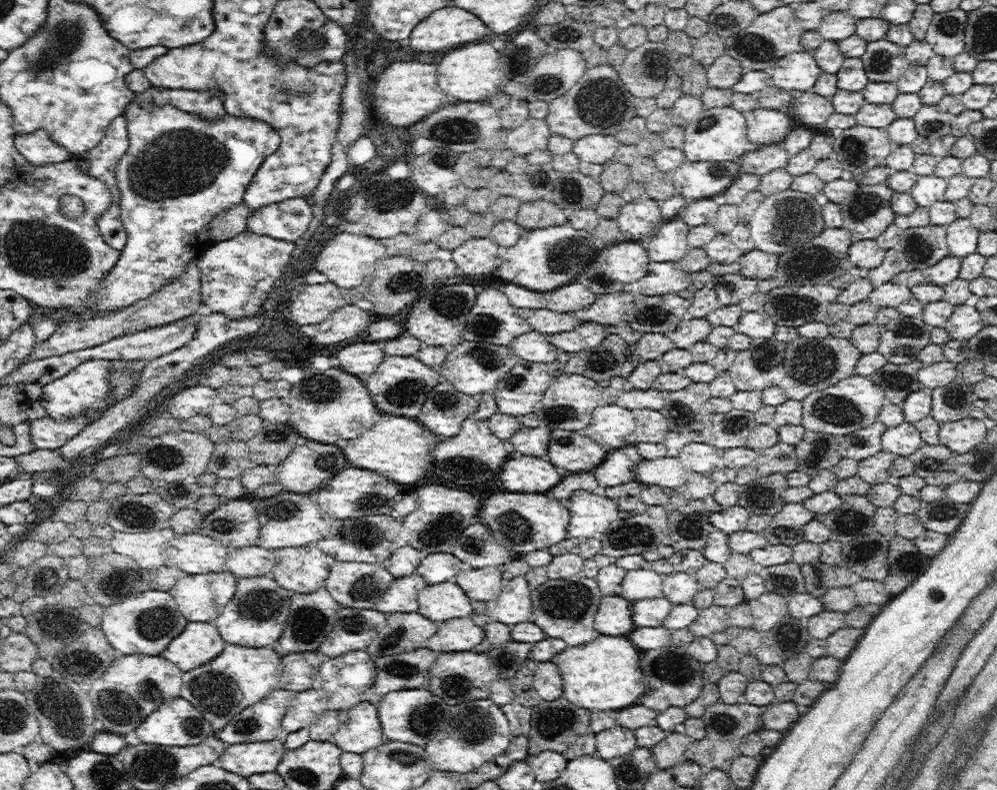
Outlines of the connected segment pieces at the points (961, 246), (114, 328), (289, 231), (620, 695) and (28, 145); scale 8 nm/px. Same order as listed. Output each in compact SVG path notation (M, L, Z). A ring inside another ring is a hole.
M958 217L947 225L947 245L949 254L958 258L977 252L977 240L980 230L974 227L969 218Z
M198 257L192 258L186 264L186 270L182 272L180 278L174 278L172 282L168 282L166 286L162 286L160 290L150 294L148 298L138 300L119 310L107 313L105 316L82 318L81 321L66 321L57 323L56 330L50 335L50 338L34 347L33 351L22 360L20 365L26 364L30 360L42 360L51 356L62 356L67 352L82 350L83 348L94 348L101 346L113 339L121 338L130 332L138 332L156 326L164 326L170 324L174 320L186 318L190 314L196 313L198 306L201 304L201 271L198 266Z
M306 198L287 199L250 211L244 231L295 242L308 230L312 219L312 208Z
M598 634L590 644L567 646L552 662L556 663L563 679L562 696L588 710L617 711L632 706L644 694L644 678L640 670L640 654L624 636Z
M34 130L32 134L15 135L15 147L28 163L43 167L45 164L61 163L73 155L69 150L54 143L46 130Z

